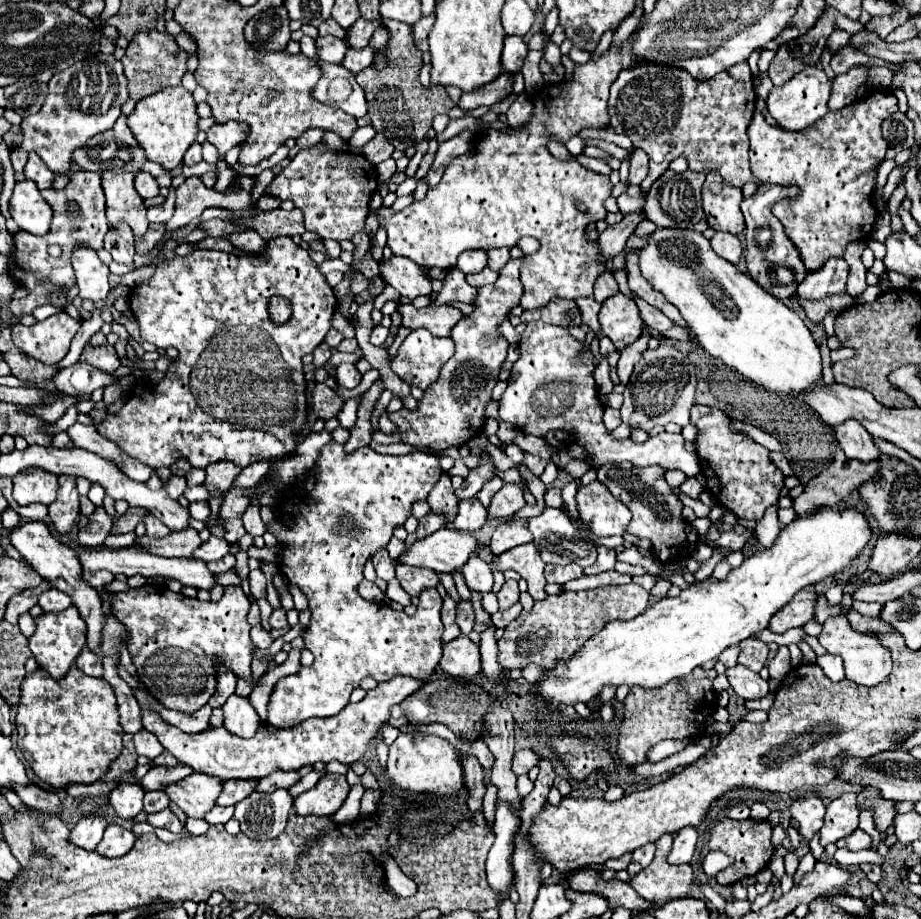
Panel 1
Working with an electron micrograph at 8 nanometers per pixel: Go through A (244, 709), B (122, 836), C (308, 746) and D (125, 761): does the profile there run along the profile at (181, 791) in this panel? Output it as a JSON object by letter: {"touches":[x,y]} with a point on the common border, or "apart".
{"A":"apart","B":"apart","C":{"touches":[208,774]},"D":"apart"}

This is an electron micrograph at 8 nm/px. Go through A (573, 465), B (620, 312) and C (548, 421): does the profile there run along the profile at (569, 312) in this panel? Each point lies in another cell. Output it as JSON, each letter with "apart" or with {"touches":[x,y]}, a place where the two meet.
{"A":"apart","B":"apart","C":{"touches":[548,323]}}

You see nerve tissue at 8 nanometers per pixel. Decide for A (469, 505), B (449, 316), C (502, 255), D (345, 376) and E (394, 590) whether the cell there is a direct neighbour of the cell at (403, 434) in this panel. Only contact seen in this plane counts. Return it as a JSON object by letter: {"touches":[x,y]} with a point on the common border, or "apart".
{"A":"apart","B":{"touches":[454,324]},"C":{"touches":[504,264]},"D":"apart","E":"apart"}

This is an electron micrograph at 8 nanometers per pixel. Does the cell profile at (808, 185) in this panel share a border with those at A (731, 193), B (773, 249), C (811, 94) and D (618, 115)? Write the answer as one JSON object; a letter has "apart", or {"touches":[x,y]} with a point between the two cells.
{"A":"apart","B":{"touches":[781,222]},"C":{"touches":[802,128]},"D":{"touches":[748,151]}}

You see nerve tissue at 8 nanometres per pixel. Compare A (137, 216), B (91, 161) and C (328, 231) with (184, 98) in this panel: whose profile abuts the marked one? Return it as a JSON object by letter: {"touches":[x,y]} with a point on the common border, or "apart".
{"A":"apart","B":{"touches":[135,139]},"C":"apart"}

